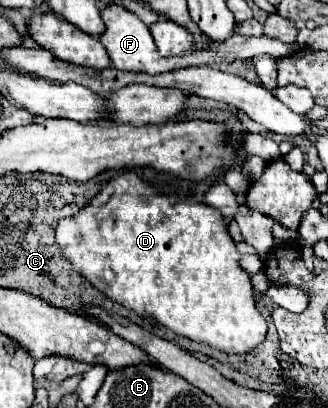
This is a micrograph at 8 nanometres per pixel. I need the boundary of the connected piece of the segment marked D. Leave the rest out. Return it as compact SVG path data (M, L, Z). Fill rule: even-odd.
M120 173L120 175L114 175L114 177L108 181L108 185L106 185L86 207L82 207L76 215L60 219L58 229L56 229L56 241L58 241L58 245L62 247L64 257L66 257L66 259L74 265L74 269L76 269L80 275L84 275L96 289L102 289L110 299L118 301L118 303L124 305L126 309L136 311L138 315L158 319L162 325L166 325L168 329L172 329L176 335L188 337L188 339L198 341L198 343L206 343L206 345L216 347L216 349L220 349L220 351L224 351L224 353L248 353L250 349L254 349L256 345L260 345L260 343L266 339L266 321L264 321L264 317L260 315L260 311L256 309L254 287L252 287L250 275L240 267L242 255L238 253L236 243L232 241L232 237L230 237L230 233L228 233L228 227L226 227L226 223L224 223L222 213L218 213L218 209L214 209L214 207L208 207L208 205L204 205L204 203L198 203L198 201L187 197L181 199L176 195L174 189L170 189L170 191L158 191L156 187L148 185L146 181L142 181L142 177L138 177L138 175Z

